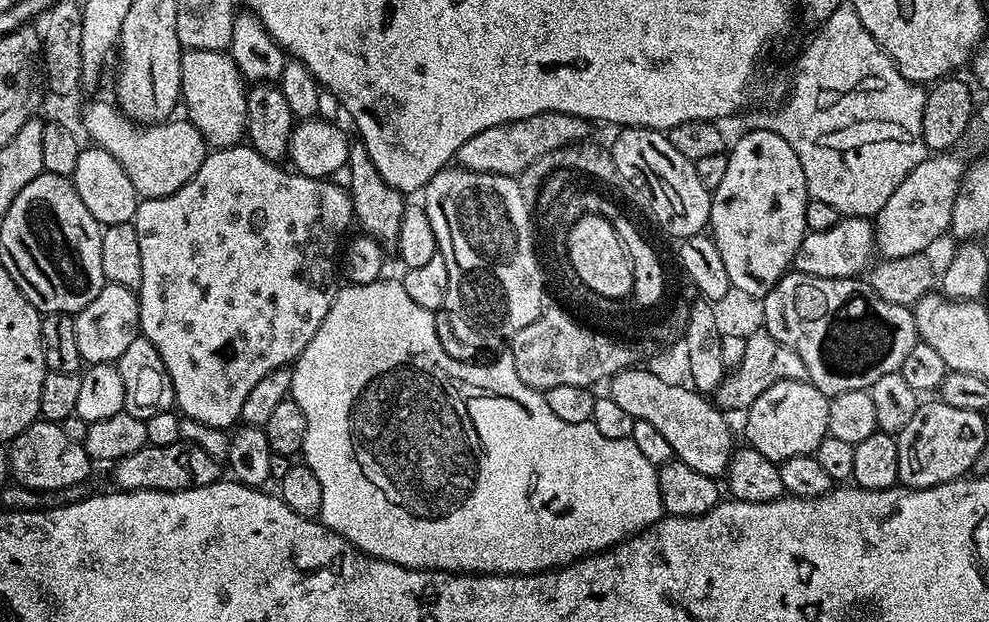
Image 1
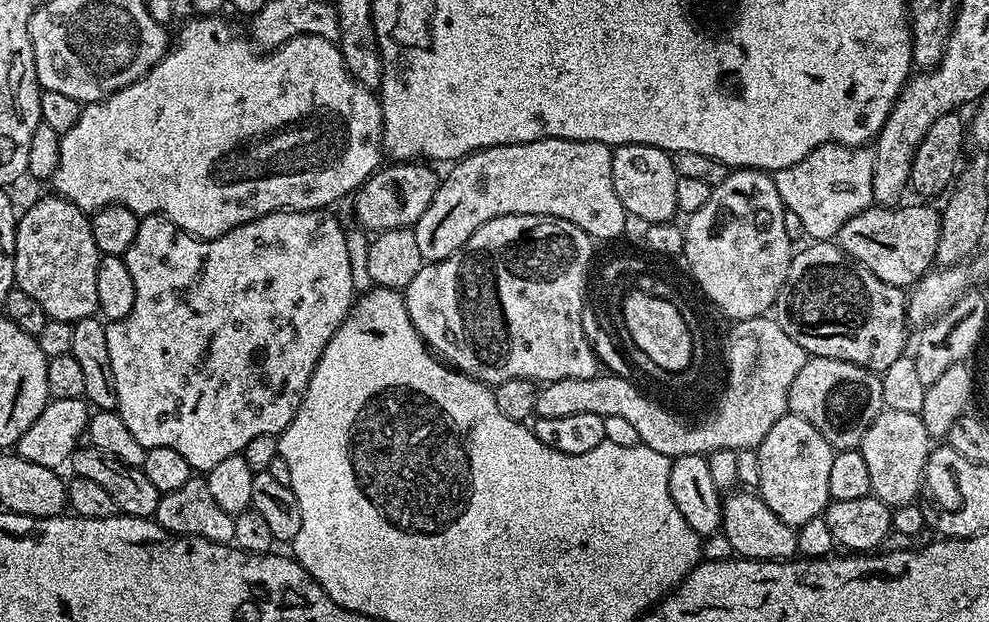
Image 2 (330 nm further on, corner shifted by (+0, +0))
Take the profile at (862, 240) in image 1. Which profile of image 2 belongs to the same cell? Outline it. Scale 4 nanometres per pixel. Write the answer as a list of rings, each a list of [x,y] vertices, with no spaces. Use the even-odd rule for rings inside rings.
[[[916,202],[909,208],[905,206],[873,206],[862,210],[850,222],[842,226],[838,243],[840,249],[850,259],[857,260],[866,270],[870,270],[882,282],[892,284],[896,288],[907,289],[916,284],[922,277],[928,275],[936,259],[938,250],[938,234],[940,233],[940,212],[932,209],[928,202]]]

